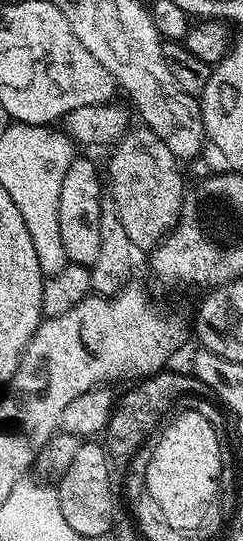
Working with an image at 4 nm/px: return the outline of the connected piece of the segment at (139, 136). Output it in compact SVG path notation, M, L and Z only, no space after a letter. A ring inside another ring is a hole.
M137 128L130 134L125 134L115 143L113 154L108 162L108 192L110 200L120 217L120 224L132 241L137 251L149 252L154 249L169 234L178 222L179 212L182 210L182 202L185 198L186 183L180 172L179 159L172 156L172 152L165 147L164 142L151 130Z

